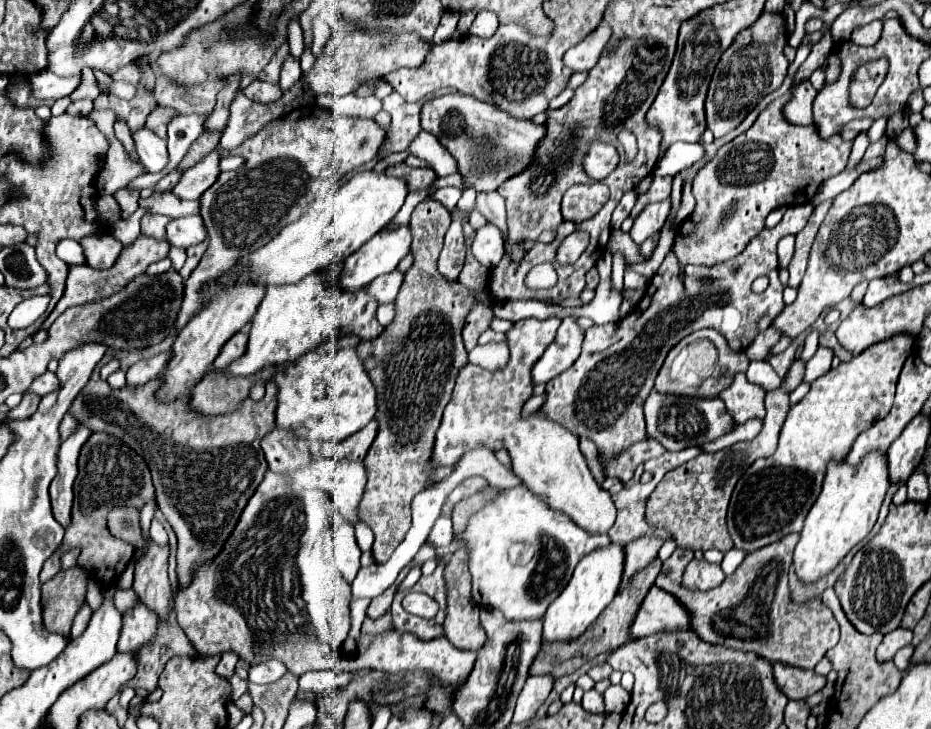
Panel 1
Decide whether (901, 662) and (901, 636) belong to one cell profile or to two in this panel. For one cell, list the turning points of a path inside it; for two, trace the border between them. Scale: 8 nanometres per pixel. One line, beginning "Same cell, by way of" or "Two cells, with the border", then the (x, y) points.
Two cells, with the border (893, 659), (896, 655), (896, 652), (900, 651), (900, 648), (903, 648), (904, 646), (910, 645), (912, 643)

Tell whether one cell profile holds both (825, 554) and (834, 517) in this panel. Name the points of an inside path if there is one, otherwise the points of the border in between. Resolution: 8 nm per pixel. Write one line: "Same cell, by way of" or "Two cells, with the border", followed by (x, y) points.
Same cell, by way of (822, 541)

